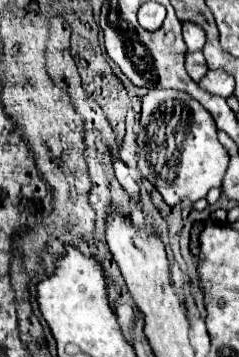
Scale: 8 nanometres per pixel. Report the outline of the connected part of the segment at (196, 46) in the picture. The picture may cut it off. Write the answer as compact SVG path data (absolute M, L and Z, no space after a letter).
M184 24L182 28L184 28L184 42L188 50L200 50L204 44L202 28L198 28L198 24Z

